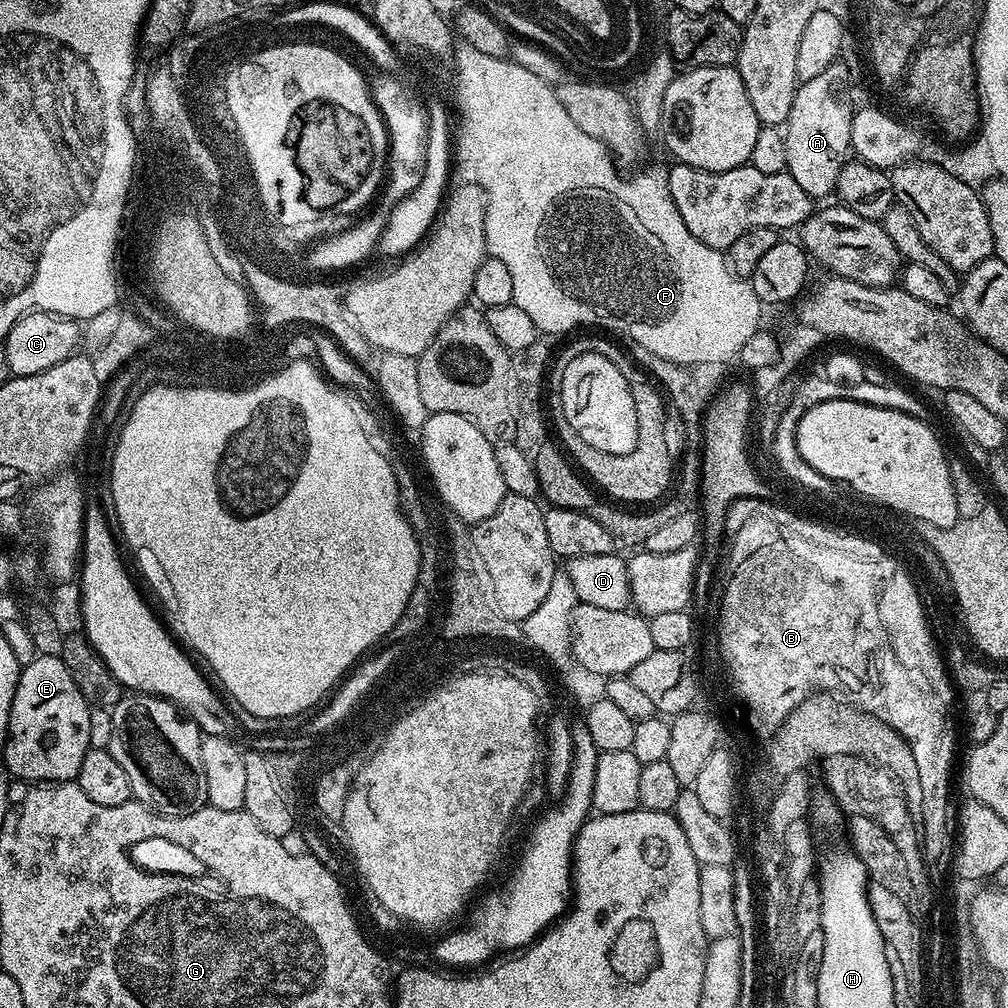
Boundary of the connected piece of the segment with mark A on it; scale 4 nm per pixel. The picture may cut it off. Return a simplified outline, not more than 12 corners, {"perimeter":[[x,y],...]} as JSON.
{"perimeter":[[848,72],[797,87],[787,172],[814,198],[835,193],[852,147]]}

